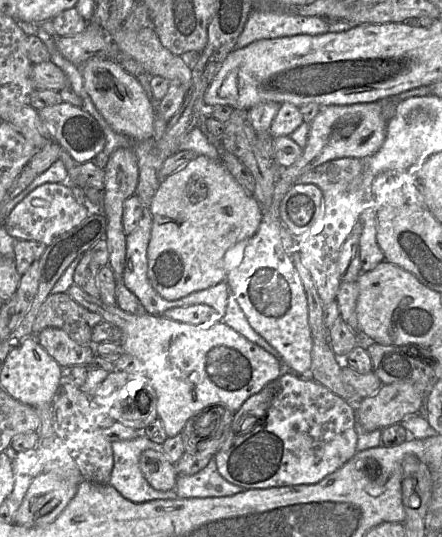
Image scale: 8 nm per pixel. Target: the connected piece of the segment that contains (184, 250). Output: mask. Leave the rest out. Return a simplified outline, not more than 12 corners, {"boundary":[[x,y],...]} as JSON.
{"boundary":[[217,159],[154,198],[169,301],[226,282],[267,211]]}

